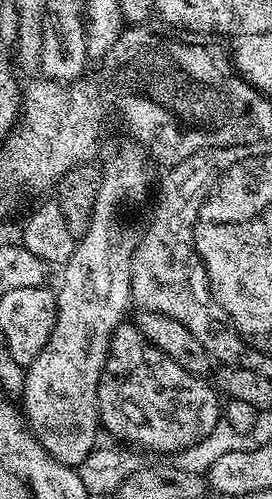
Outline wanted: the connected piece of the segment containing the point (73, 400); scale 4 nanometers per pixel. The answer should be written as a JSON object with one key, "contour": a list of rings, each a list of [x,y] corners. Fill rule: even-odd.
{"contour":[[[135,147],[132,148],[124,148],[113,156],[103,157],[105,160],[100,168],[100,185],[94,198],[88,228],[84,235],[77,239],[74,254],[70,254],[67,264],[62,268],[64,281],[56,292],[54,330],[44,349],[36,355],[32,364],[27,365],[25,371],[28,373],[24,376],[22,411],[24,419],[28,421],[28,429],[32,431],[36,441],[59,464],[64,464],[67,468],[76,468],[94,445],[98,429],[101,427],[98,386],[108,361],[108,347],[114,330],[127,317],[124,315],[128,312],[128,304],[133,303],[132,255],[138,243],[138,232],[123,220],[123,216],[124,208],[136,208],[143,202],[144,191],[148,188],[148,176],[144,173],[145,153]]]}

